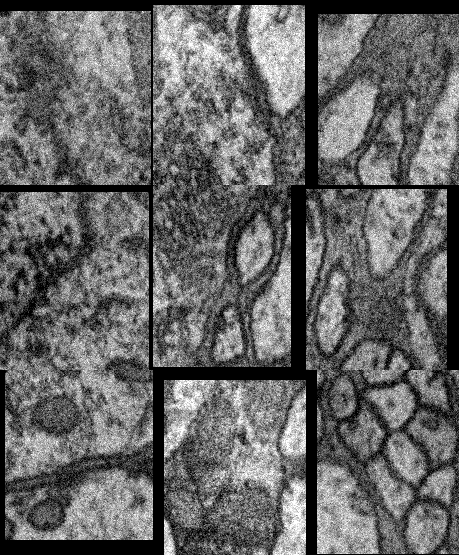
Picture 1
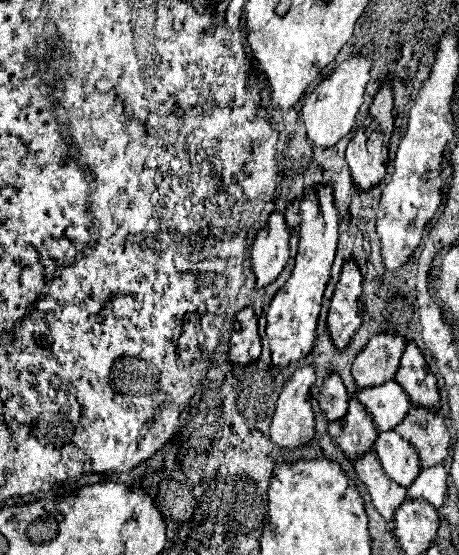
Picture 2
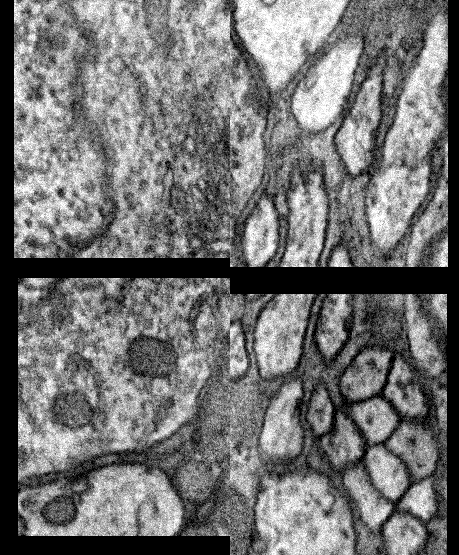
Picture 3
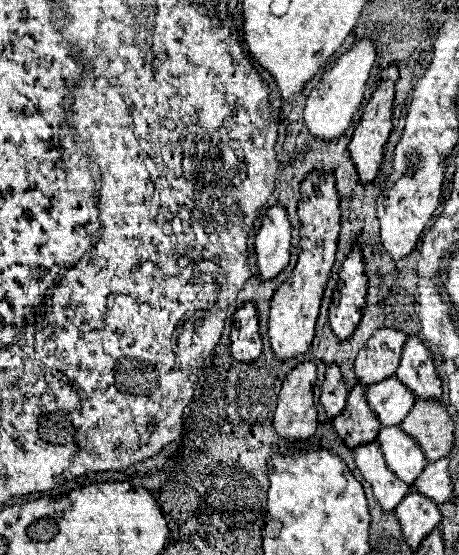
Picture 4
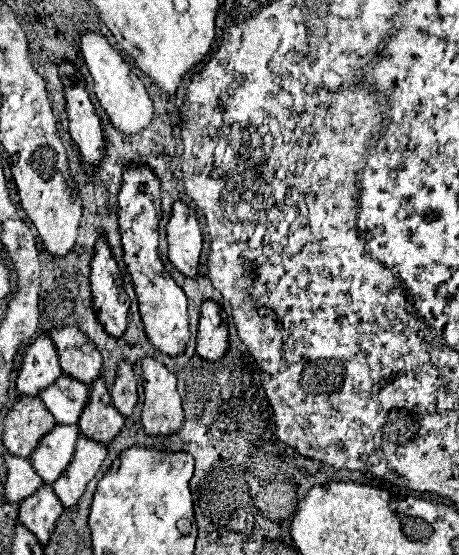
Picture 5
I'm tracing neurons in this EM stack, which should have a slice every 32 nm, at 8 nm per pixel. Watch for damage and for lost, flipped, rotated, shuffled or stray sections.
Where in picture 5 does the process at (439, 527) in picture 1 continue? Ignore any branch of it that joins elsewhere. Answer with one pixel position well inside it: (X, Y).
(39, 515)

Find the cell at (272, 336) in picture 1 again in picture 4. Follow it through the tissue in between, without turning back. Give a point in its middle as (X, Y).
(295, 307)

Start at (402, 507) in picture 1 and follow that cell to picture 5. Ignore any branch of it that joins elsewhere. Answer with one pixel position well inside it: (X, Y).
(89, 456)

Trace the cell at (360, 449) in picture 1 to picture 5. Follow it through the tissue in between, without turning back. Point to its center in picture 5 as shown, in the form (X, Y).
(100, 422)

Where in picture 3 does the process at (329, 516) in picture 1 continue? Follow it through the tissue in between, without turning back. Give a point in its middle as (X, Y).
(310, 538)

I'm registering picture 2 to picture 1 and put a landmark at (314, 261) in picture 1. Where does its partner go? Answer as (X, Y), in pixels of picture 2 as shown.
(326, 257)

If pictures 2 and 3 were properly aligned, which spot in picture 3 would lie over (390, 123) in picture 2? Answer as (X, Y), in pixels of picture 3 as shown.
(379, 112)

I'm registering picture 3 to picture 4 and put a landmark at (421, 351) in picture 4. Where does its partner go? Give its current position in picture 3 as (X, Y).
(408, 367)

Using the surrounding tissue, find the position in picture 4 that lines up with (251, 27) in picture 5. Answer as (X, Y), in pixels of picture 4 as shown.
(207, 27)

